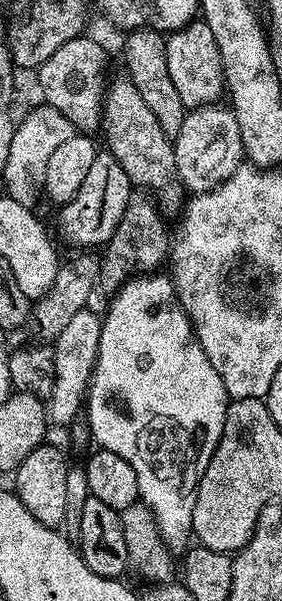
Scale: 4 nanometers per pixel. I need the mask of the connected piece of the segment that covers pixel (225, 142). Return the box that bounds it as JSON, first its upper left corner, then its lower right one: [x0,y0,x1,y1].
[173,105,245,193]

